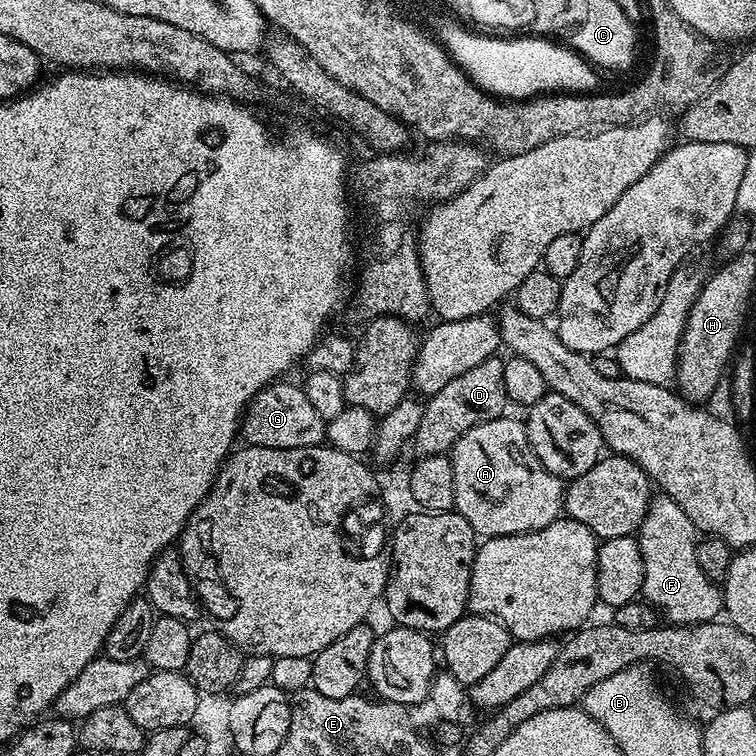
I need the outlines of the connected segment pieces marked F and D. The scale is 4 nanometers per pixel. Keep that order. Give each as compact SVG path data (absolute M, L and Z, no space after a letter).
M653 495L640 523L638 539L644 563L640 587L643 603L651 605L661 617L664 615L669 625L705 624L707 620L717 619L721 615L724 607L721 585L702 574L696 553L696 527L690 518L686 518L686 510L682 510L674 498Z
M498 356L484 359L427 399L422 420L412 439L413 445L416 444L420 456L443 456L451 451L462 433L484 421L496 420L505 413L505 406L508 406L508 399L505 394L504 360Z

